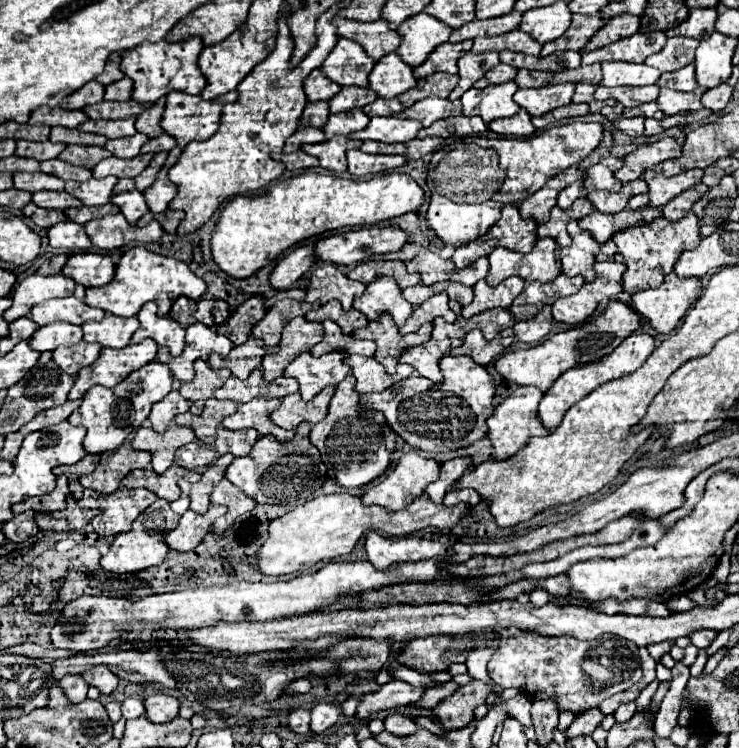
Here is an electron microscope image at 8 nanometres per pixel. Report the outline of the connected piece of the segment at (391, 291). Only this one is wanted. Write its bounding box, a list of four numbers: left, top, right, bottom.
[354,276,412,326]

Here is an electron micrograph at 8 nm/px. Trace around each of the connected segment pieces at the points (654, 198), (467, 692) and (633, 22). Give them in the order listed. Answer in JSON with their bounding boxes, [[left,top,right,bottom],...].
[[642,166,704,206],[434,680,496,730],[584,14,640,52]]

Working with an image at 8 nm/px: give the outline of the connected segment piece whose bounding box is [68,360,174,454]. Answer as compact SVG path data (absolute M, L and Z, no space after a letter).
M154 360L138 368L136 372L128 374L114 388L106 388L106 386L90 388L82 398L82 406L74 414L70 414L68 420L74 426L76 424L86 426L88 430L86 440L84 440L86 452L102 454L102 452L118 448L126 440L128 434L136 432L142 426L142 422L148 418L152 404L162 400L168 392L172 392L172 386L174 386L174 376L170 374L170 368L164 362Z

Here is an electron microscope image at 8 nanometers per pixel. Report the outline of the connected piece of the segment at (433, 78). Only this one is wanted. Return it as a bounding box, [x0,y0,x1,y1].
[398,72,458,108]

